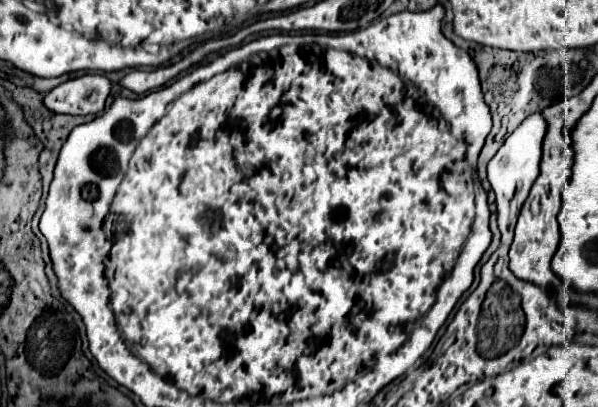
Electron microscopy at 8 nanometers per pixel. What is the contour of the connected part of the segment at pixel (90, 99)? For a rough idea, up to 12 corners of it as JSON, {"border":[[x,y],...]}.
{"border":[[105,75],[69,79],[45,95],[55,113],[95,115],[105,107]]}

